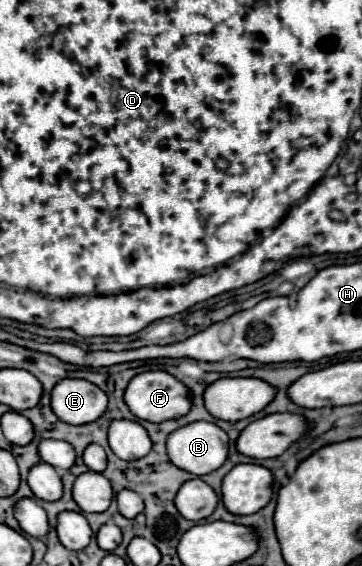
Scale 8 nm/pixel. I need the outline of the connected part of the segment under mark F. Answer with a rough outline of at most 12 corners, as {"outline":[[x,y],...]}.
{"outline":[[166,371],[132,377],[124,401],[152,423],[190,411],[190,391]]}

